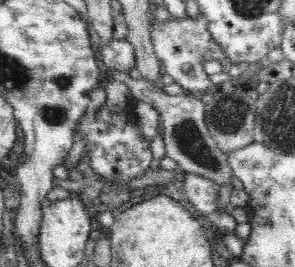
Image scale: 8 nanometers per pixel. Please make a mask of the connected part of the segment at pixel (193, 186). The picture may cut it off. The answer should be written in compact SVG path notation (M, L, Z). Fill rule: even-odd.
M185 173L184 191L190 204L202 215L217 212L221 186L205 176Z

